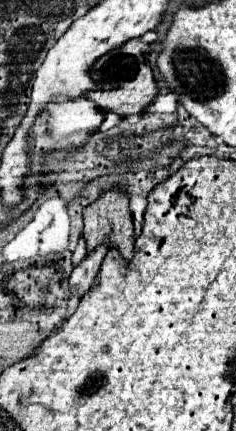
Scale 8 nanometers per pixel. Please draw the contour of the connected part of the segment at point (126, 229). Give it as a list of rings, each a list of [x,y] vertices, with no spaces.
[[[110,190],[84,210],[84,240],[88,254],[100,244],[118,250],[126,262],[132,258],[134,228],[128,196],[122,190]]]

